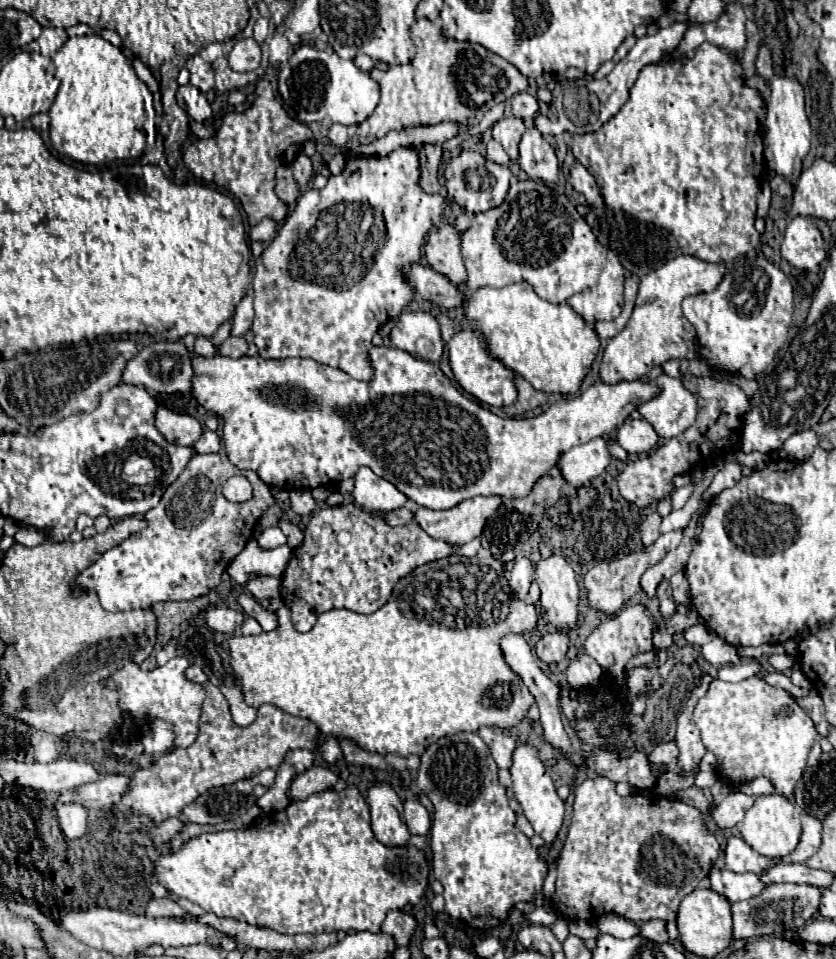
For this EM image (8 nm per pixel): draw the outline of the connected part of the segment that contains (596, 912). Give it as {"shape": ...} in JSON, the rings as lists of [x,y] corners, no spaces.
{"shape":[[[604,776],[588,778],[574,790],[574,814],[558,862],[552,906],[568,920],[596,922],[602,914],[614,912],[632,922],[648,922],[654,918],[674,922],[682,898],[708,878],[718,854],[720,842],[708,830],[698,808],[664,796],[630,794],[622,798],[616,794],[616,782]]]}

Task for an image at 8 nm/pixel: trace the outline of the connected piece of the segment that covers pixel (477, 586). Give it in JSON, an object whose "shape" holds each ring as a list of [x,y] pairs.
{"shape":[[[460,554],[442,558],[442,560],[434,560],[430,564],[424,564],[416,570],[412,570],[406,578],[402,578],[396,588],[392,598],[376,612],[372,614],[358,614],[346,608],[334,608],[324,612],[316,626],[306,632],[300,634],[292,628],[290,622],[290,612],[284,608],[284,604],[278,608],[278,630],[274,632],[262,632],[258,636],[242,636],[242,638],[228,638],[224,642],[224,648],[230,652],[232,660],[232,668],[238,674],[242,688],[244,688],[244,700],[248,706],[258,708],[262,704],[274,704],[278,708],[282,708],[288,714],[294,716],[304,716],[308,720],[312,720],[322,734],[334,734],[338,738],[350,738],[354,740],[360,748],[368,750],[368,752],[378,752],[378,754],[398,754],[398,756],[410,756],[416,754],[420,756],[428,744],[434,744],[438,738],[442,736],[450,736],[456,732],[476,732],[480,726],[494,726],[494,728],[514,728],[520,724],[520,720],[528,714],[528,708],[536,702],[534,696],[530,694],[530,690],[524,686],[524,682],[520,680],[520,676],[516,672],[512,672],[512,668],[506,664],[504,654],[500,650],[500,638],[508,636],[508,634],[526,634],[526,632],[534,632],[536,622],[538,622],[538,612],[534,604],[526,604],[524,600],[520,600],[512,590],[510,584],[504,576],[504,566],[500,560],[488,556],[474,556],[474,558],[466,558]]]}

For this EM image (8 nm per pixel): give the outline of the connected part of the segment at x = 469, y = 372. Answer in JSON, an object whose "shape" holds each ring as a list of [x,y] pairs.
{"shape":[[[474,328],[456,332],[448,342],[448,350],[450,350],[450,366],[452,366],[456,382],[468,394],[472,394],[478,402],[496,406],[496,408],[504,408],[504,406],[510,406],[512,402],[516,402],[518,392],[514,386],[514,372],[510,368],[506,368],[498,358],[490,356],[488,344],[486,344],[482,332],[474,330]]]}

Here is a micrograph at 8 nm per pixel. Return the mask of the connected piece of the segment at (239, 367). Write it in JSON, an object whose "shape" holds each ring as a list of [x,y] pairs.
{"shape":[[[192,336],[182,338],[182,344],[188,348],[188,354],[192,358],[192,396],[198,400],[198,404],[202,404],[208,412],[218,414],[224,420],[224,446],[226,446],[226,454],[232,460],[232,464],[236,464],[240,470],[254,470],[268,486],[274,488],[316,488],[320,484],[330,484],[330,482],[340,482],[344,478],[352,478],[360,466],[368,466],[374,474],[378,474],[380,478],[386,478],[388,482],[392,482],[400,492],[404,492],[410,500],[414,500],[418,506],[430,508],[430,510],[448,510],[456,504],[460,504],[466,498],[472,496],[504,496],[506,500],[512,498],[520,498],[526,496],[534,484],[550,470],[558,464],[560,454],[568,452],[570,448],[578,446],[578,444],[586,444],[592,438],[598,436],[606,436],[610,432],[616,430],[618,424],[624,424],[624,420],[642,404],[652,400],[654,396],[660,394],[660,388],[650,380],[650,378],[640,378],[640,380],[622,380],[616,384],[606,384],[606,382],[596,382],[592,384],[588,390],[584,390],[578,396],[572,398],[564,398],[554,402],[548,410],[544,410],[542,414],[534,416],[534,418],[500,418],[496,414],[492,414],[488,408],[484,408],[482,404],[478,404],[476,400],[470,400],[466,396],[462,396],[452,382],[442,374],[438,364],[432,362],[424,362],[424,360],[416,360],[414,356],[408,356],[408,352],[398,350],[398,348],[372,348],[370,356],[374,362],[374,380],[370,382],[362,382],[362,380],[354,380],[352,376],[348,376],[344,370],[340,368],[332,368],[326,364],[318,364],[310,358],[284,358],[284,360],[274,360],[274,358],[252,358],[252,356],[244,356],[244,358],[228,358],[228,356],[198,356],[194,352],[194,344],[192,344]]]}

